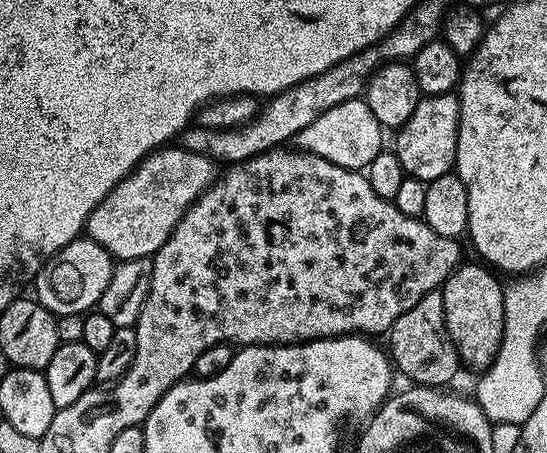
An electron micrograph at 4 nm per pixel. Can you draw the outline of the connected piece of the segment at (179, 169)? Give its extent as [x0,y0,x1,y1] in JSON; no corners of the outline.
[85,145,215,260]

